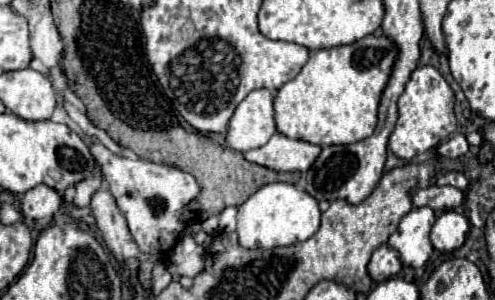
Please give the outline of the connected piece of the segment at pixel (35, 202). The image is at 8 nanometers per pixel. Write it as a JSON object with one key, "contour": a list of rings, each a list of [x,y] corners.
{"contour":[[[34,186],[22,198],[22,210],[26,218],[30,218],[36,228],[46,228],[52,222],[52,216],[58,212],[60,192],[52,186]]]}

